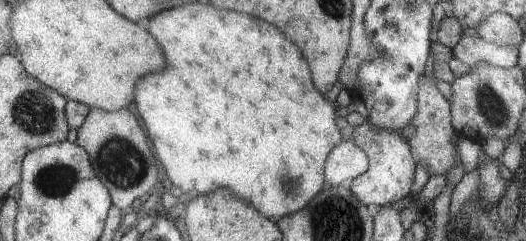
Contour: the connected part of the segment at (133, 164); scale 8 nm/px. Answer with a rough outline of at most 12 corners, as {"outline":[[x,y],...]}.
{"outline":[[90,108],[87,150],[112,206],[148,193],[159,161],[132,111]]}

